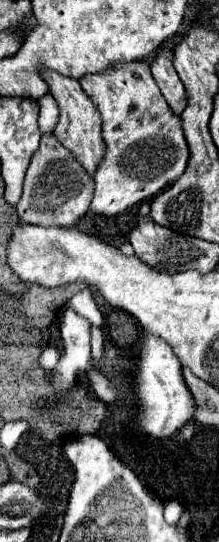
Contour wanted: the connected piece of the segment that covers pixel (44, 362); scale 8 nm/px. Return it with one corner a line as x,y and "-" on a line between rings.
47,346
39,357
39,367
52,370
60,359
60,353
54,346

